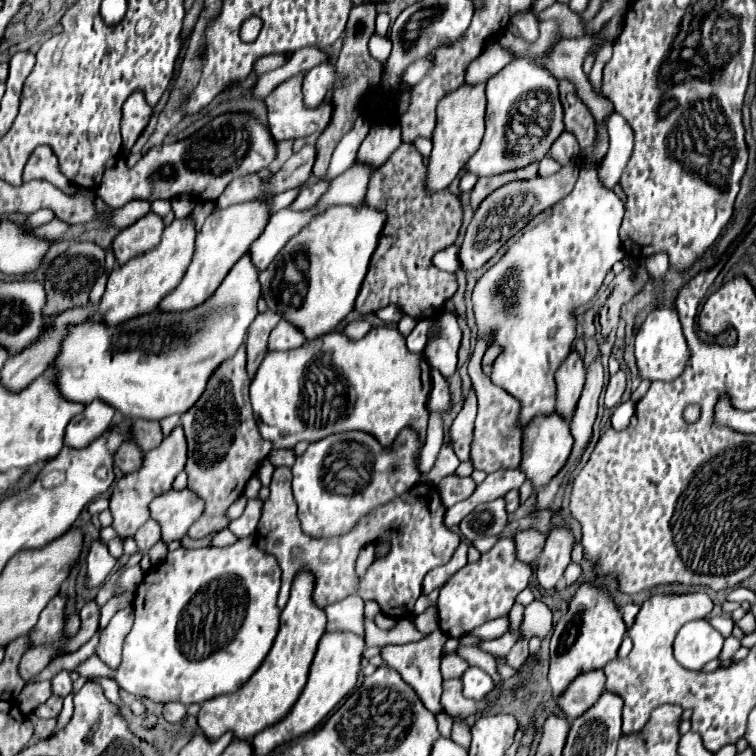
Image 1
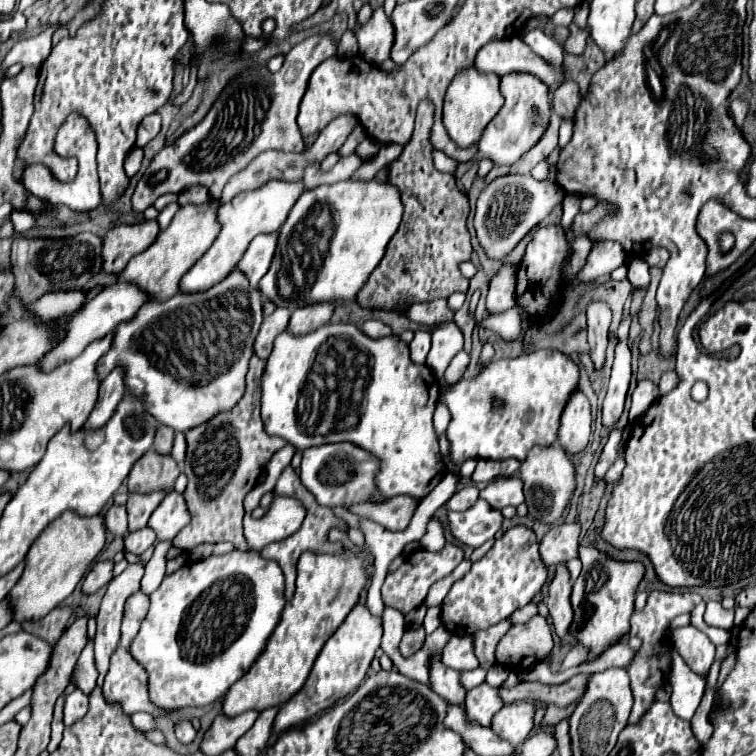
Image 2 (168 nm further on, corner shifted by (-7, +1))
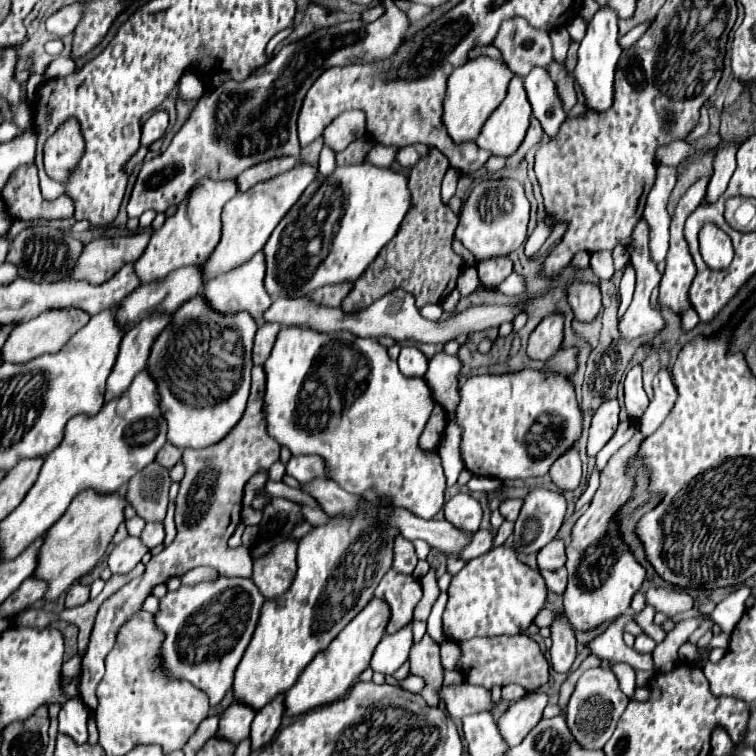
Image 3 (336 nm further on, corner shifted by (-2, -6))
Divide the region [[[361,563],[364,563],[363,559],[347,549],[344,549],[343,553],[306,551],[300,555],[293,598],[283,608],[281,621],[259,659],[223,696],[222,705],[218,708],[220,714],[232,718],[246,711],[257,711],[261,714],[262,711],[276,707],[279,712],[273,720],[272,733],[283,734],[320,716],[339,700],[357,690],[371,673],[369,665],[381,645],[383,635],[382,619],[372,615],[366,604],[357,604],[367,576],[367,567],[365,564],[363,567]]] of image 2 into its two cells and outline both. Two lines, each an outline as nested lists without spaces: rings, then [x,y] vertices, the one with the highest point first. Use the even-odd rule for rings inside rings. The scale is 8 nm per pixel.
[[[344,549],[343,553],[324,554],[306,551],[300,555],[293,598],[283,608],[281,621],[273,631],[259,659],[255,661],[254,666],[251,666],[251,670],[247,671],[242,679],[231,686],[223,696],[222,705],[218,708],[220,714],[232,718],[246,711],[257,711],[261,714],[262,711],[273,707],[281,708],[302,689],[325,642],[343,623],[351,609],[356,607],[358,596],[366,585],[367,567],[365,564],[363,567],[361,563],[364,563],[363,559],[347,549]]]
[[[356,604],[335,633],[325,642],[302,689],[279,708],[273,720],[272,733],[283,734],[289,729],[309,722],[310,719],[320,716],[339,700],[356,691],[361,682],[371,673],[369,665],[373,661],[375,651],[381,645],[382,635],[382,619],[372,615],[366,604]]]

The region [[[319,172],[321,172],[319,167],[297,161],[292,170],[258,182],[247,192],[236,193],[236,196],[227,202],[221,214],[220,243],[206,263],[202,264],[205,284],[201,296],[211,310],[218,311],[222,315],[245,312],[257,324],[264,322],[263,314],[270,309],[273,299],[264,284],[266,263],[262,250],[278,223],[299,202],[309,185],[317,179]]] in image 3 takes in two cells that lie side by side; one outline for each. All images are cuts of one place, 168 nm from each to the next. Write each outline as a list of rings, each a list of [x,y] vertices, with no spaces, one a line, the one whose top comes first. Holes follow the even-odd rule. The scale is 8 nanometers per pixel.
[[[297,161],[292,170],[266,181],[258,182],[247,192],[236,193],[236,196],[224,206],[221,214],[222,235],[220,243],[206,260],[206,263],[202,264],[205,271],[205,281],[242,266],[242,264],[249,262],[257,252],[261,252],[278,223],[299,202],[309,185],[317,179],[319,172],[321,172],[319,167],[308,162]]]
[[[257,252],[254,257],[242,264],[238,268],[229,270],[229,272],[219,274],[214,278],[205,281],[201,290],[201,296],[204,297],[206,305],[211,310],[218,311],[222,315],[233,315],[239,312],[245,312],[255,320],[257,324],[263,323],[263,314],[270,309],[273,299],[266,291],[264,279],[266,273],[266,263],[264,253]]]

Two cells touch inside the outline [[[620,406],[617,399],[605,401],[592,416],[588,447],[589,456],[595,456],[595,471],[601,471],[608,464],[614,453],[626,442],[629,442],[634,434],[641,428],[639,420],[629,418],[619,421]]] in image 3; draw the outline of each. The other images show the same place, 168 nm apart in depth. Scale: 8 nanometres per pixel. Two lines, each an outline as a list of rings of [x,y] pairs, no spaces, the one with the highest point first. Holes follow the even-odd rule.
[[[617,399],[605,401],[592,416],[588,447],[586,452],[589,456],[595,456],[606,446],[606,443],[614,436],[619,426],[620,406]]]
[[[629,418],[623,422],[619,421],[619,426],[614,432],[614,436],[606,443],[606,446],[596,455],[595,471],[601,471],[608,464],[614,453],[618,451],[626,442],[629,442],[634,434],[641,428],[639,420]]]

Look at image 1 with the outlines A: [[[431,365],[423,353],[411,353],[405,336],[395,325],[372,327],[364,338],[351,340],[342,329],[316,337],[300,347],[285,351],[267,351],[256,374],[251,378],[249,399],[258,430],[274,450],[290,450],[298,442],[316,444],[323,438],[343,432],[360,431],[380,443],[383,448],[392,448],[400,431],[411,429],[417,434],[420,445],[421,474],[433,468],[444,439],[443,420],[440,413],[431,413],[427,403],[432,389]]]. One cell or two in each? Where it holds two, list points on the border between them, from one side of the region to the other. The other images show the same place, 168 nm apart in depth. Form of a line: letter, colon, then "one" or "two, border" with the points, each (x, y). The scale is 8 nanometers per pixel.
A: two, border (430, 412), (426, 423), (425, 439), (421, 447)

